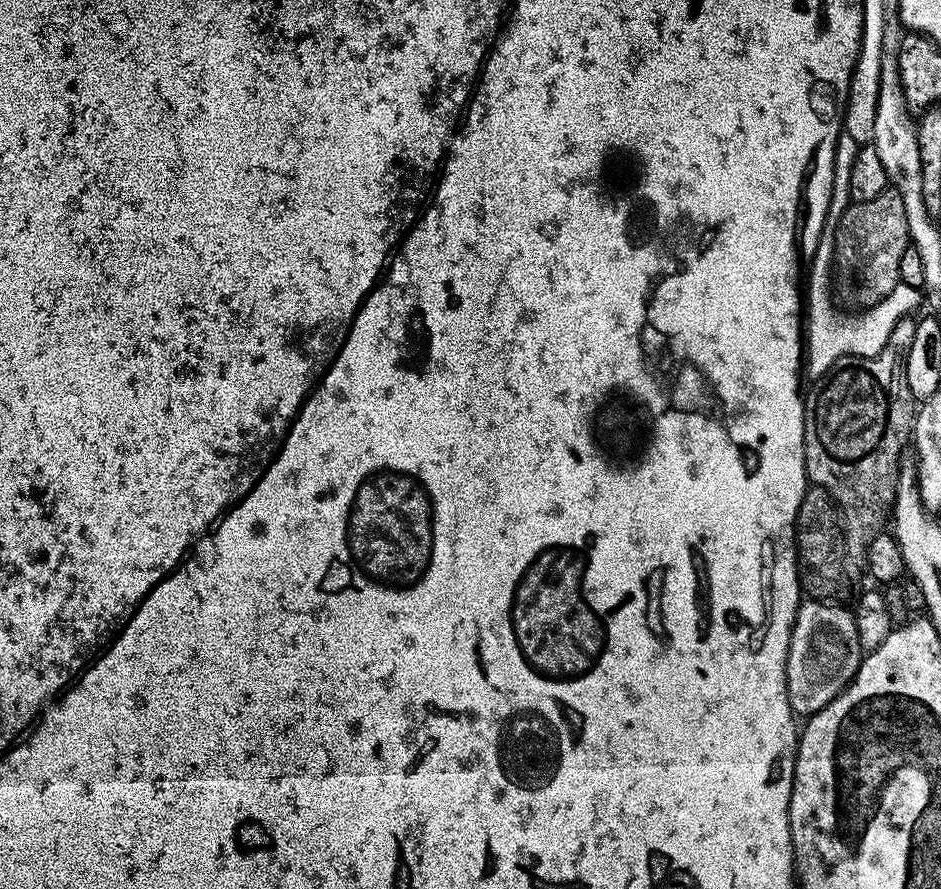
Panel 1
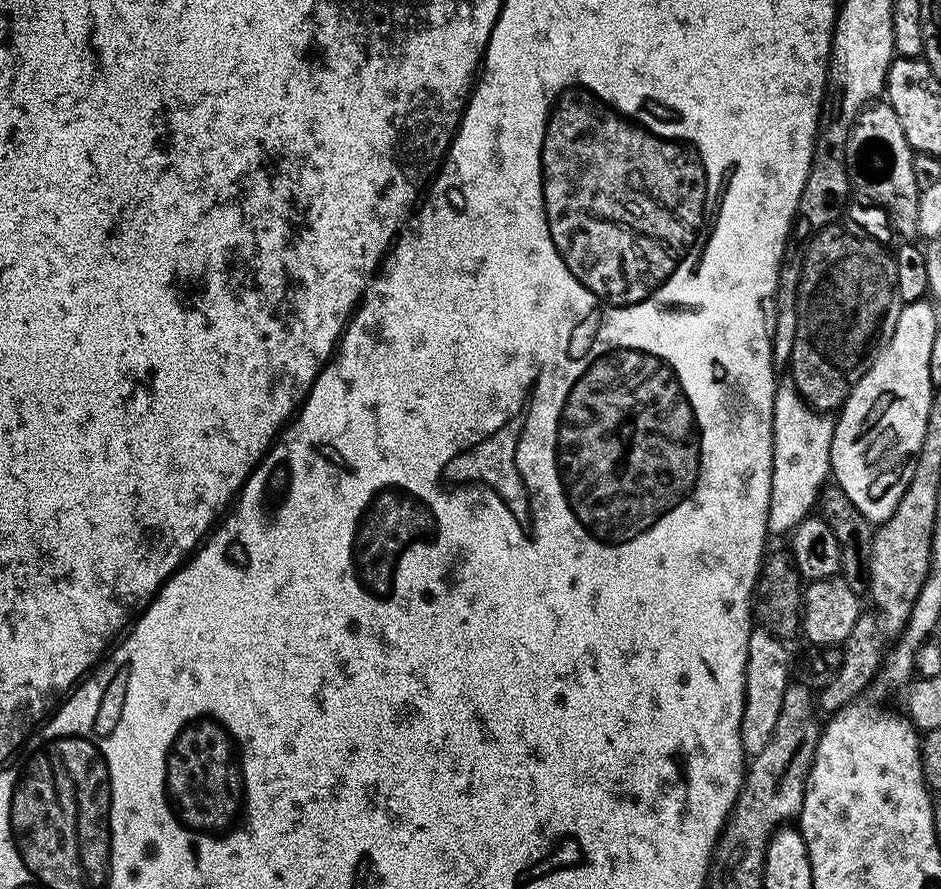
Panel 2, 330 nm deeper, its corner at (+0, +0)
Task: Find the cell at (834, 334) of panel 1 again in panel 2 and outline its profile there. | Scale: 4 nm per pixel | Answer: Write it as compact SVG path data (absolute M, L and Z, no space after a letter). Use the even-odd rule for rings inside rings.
M791 378L777 383L772 415L772 489L768 530L773 537L791 533L817 507L821 489L829 483L832 470L832 439L836 425L831 415L817 412L796 389Z

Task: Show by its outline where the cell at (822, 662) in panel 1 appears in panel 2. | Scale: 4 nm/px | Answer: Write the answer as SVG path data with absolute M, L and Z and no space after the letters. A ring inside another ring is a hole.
M759 626L753 627L748 639L746 690L744 691L744 713L740 737L745 753L749 757L762 754L762 750L766 750L766 742L770 742L774 734L774 726L778 726L778 714L782 710L782 694L786 694L790 683L788 647L785 641L779 640L777 636Z

